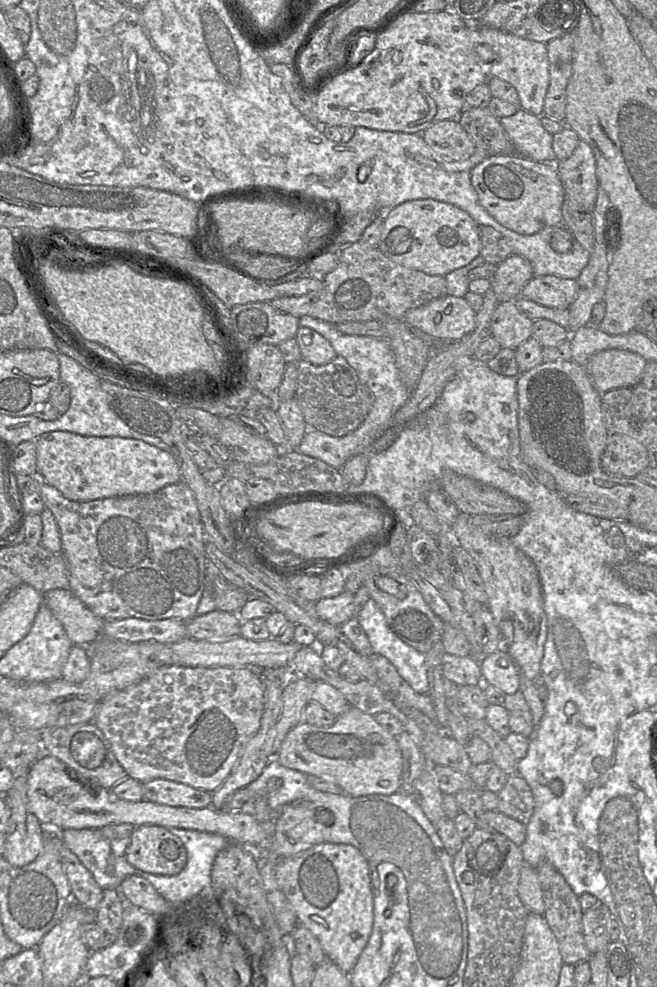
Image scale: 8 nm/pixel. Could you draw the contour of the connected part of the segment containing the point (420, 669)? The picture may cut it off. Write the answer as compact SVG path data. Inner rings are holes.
M370 598L367 600L357 618L359 625L362 627L370 642L373 652L387 658L414 692L428 695L429 683L426 672L425 653L421 653L409 646L392 632L385 616L373 599Z

